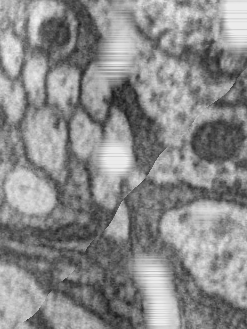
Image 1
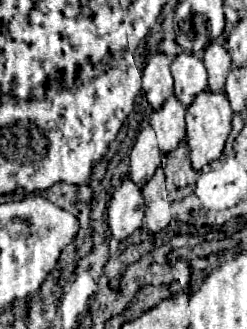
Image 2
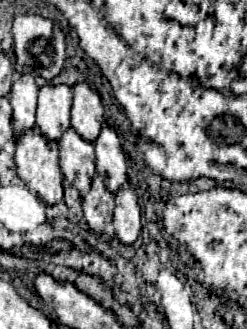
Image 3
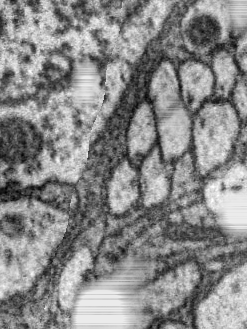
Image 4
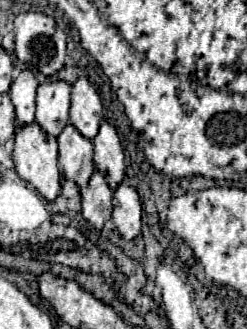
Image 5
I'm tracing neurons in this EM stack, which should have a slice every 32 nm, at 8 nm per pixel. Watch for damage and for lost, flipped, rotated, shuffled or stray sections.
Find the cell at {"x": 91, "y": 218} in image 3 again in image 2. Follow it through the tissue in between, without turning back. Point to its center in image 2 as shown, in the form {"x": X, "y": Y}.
{"x": 158, "y": 194}

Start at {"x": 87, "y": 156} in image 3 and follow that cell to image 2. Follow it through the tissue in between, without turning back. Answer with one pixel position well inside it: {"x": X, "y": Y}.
{"x": 168, "y": 122}

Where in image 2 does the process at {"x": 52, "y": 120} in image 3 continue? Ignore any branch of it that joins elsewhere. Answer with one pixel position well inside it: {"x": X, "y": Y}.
{"x": 190, "y": 76}

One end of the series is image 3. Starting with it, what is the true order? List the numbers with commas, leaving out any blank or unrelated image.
3, 5, 1, 4, 2

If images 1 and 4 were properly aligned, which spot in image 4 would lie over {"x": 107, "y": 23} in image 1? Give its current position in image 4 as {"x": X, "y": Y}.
{"x": 152, "y": 23}

